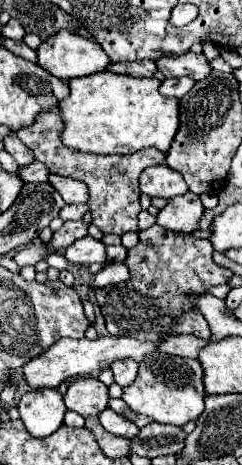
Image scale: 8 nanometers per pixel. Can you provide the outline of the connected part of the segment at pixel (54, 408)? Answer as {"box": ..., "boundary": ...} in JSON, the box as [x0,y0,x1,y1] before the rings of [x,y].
{"box":[17,388,67,438],"boundary":[[[37,388],[23,394],[17,408],[27,432],[35,438],[51,436],[63,424],[67,412],[63,396],[53,388]]]}

